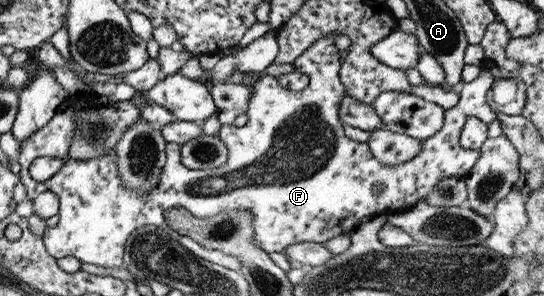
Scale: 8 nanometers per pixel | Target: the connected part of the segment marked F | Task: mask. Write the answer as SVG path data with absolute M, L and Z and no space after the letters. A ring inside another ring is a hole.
M323 35L318 38L311 48L307 48L297 60L293 60L292 66L295 72L308 76L308 84L300 91L284 89L273 76L263 73L253 84L247 99L247 108L244 110L246 123L236 127L222 125L217 137L224 142L228 150L227 160L219 168L209 170L191 170L185 168L179 161L179 145L176 142L168 142L164 145L166 159L162 166L160 179L154 187L145 193L138 193L133 189L124 187L117 170L117 153L111 151L106 155L92 159L75 160L68 156L68 150L76 130L74 112L76 110L89 110L95 96L90 92L79 92L75 96L68 95L59 110L35 132L20 140L17 162L20 166L19 180L23 184L26 198L32 202L37 194L48 190L55 194L58 201L59 219L53 227L46 227L41 238L45 250L54 259L64 256L74 256L83 264L95 264L105 268L124 267L122 264L122 251L124 242L131 231L144 225L154 225L169 234L190 253L197 255L207 262L238 271L240 262L235 255L228 255L218 250L208 249L197 244L189 237L181 236L169 229L164 221L163 212L169 208L183 208L194 217L207 218L215 216L224 210L248 210L252 214L253 236L252 241L261 250L267 253L282 251L286 246L300 242L322 243L334 236L350 234L355 230L358 222L369 215L387 214L395 210L415 205L417 202L431 194L431 191L440 183L440 180L449 177L461 177L467 175L479 153L474 150L465 150L458 144L459 133L468 116L473 116L484 123L496 118L496 113L486 103L486 92L494 83L491 73L481 70L473 80L462 83L458 88L458 101L444 111L443 124L427 139L421 140L419 153L393 166L382 165L368 149L366 142L355 142L344 135L343 124L338 115L341 97L346 89L338 77L340 68L337 60L337 48L333 45L335 35ZM39 156L50 156L65 161L59 171L49 179L36 182L29 177L29 164ZM379 184L381 193L375 195L373 186Z

